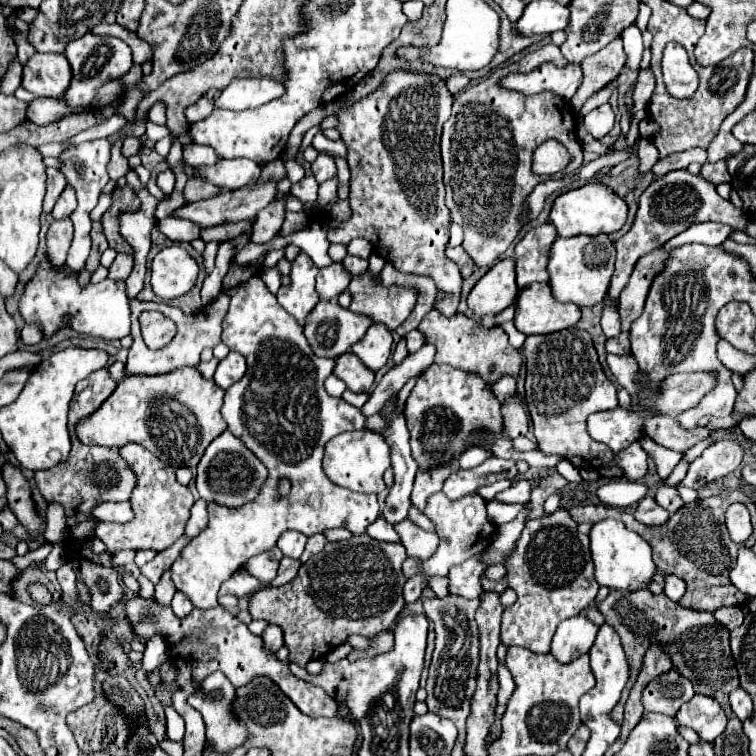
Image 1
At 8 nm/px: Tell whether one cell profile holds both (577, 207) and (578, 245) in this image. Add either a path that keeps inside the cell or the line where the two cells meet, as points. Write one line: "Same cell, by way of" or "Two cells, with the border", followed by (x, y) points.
Two cells, with the border (558, 237), (572, 238), (573, 236), (580, 235), (607, 235)

